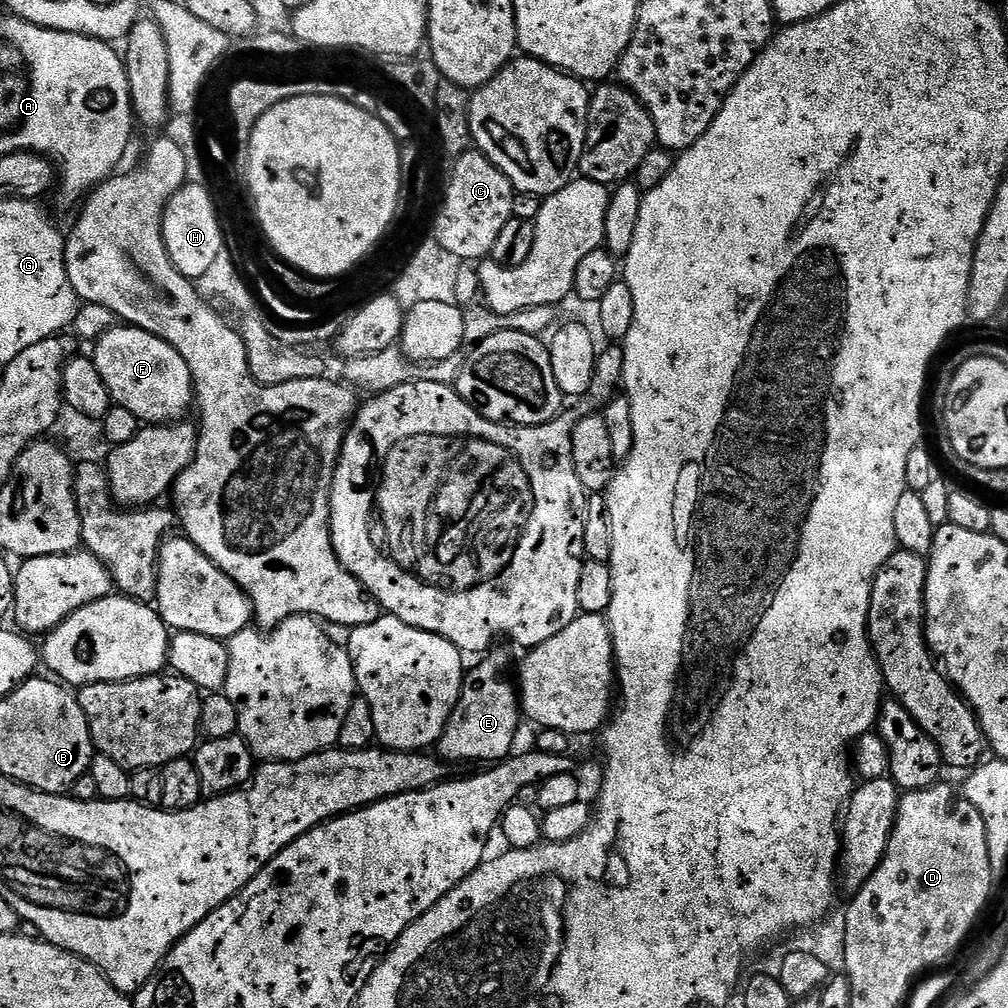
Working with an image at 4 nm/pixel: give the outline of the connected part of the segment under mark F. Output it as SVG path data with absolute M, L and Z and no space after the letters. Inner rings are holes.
M113 326L95 341L94 348L98 374L102 374L102 382L106 382L106 390L110 390L115 407L130 410L130 414L134 414L148 426L180 422L187 417L184 415L187 414L188 407L193 407L194 404L194 385L190 366L186 366L182 354L178 354L174 346L141 328Z

